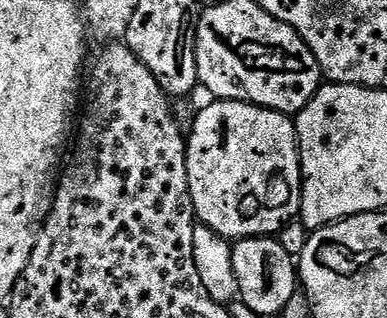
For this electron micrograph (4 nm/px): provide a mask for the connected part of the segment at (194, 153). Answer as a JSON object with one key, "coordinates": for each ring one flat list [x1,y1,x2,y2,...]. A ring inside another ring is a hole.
{"coordinates":[[217,99,212,103,214,105,207,106,194,119,193,134,188,134,185,150,196,220,233,243,254,237,272,238,301,211,301,146,297,143,294,118,247,101],[271,179,275,179,275,183,289,183,289,195,275,195,277,191,269,191],[245,191,247,203,251,205,241,207,237,217,233,217,235,203,245,203],[235,195,239,195,239,199,235,199],[269,205,281,205,281,213,269,211],[235,219,241,223,241,229,235,229]]}

